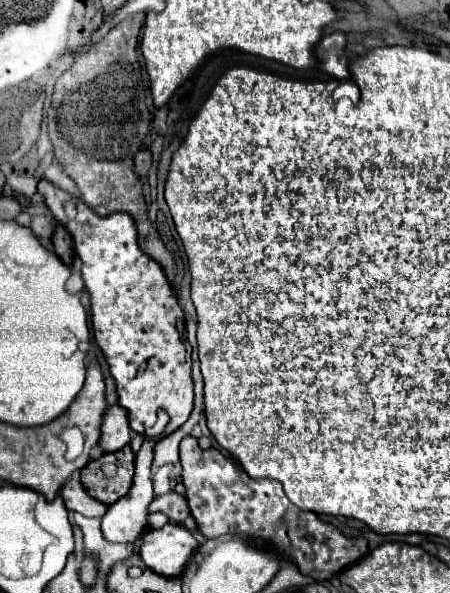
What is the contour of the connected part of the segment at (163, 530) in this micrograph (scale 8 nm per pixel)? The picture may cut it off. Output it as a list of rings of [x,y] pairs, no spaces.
[[[166,523],[160,529],[146,527],[142,533],[140,557],[152,571],[164,577],[180,577],[196,549],[198,541],[186,527]]]

